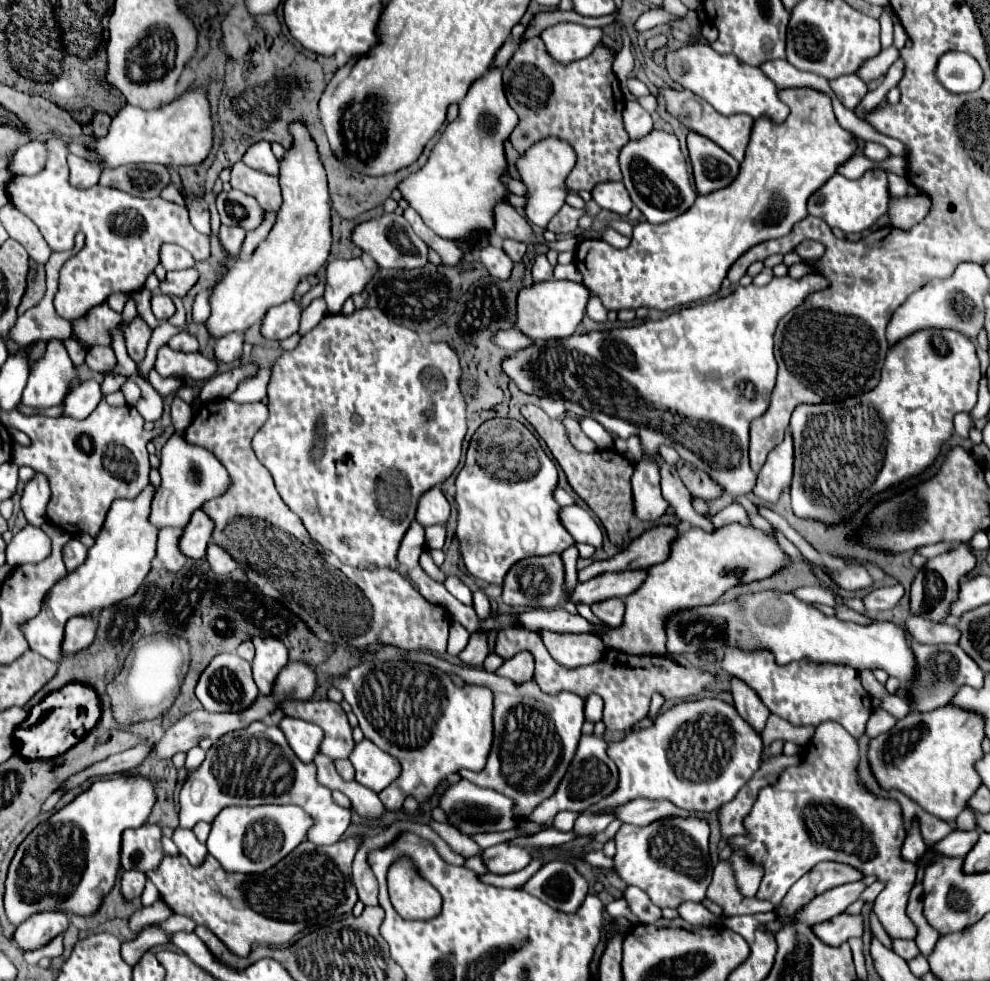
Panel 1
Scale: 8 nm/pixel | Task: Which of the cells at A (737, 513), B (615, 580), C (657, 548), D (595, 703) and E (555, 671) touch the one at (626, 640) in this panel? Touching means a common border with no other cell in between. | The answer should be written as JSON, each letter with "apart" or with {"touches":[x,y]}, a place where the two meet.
{"A":{"touches":[734,522]},"B":{"touches":[639,586]},"C":{"touches":[668,554]},"D":"apart","E":{"touches":[635,654]}}

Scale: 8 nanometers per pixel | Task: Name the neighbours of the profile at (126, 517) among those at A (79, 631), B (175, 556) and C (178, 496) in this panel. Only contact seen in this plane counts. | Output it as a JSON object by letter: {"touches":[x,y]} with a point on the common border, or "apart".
{"A":{"touches":[64,629]},"B":{"touches":[156,544]},"C":{"touches":[149,512]}}

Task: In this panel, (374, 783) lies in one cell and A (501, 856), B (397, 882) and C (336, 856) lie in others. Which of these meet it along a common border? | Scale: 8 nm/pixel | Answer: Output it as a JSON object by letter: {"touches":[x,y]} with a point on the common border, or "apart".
{"A":"apart","B":"apart","C":"apart"}

